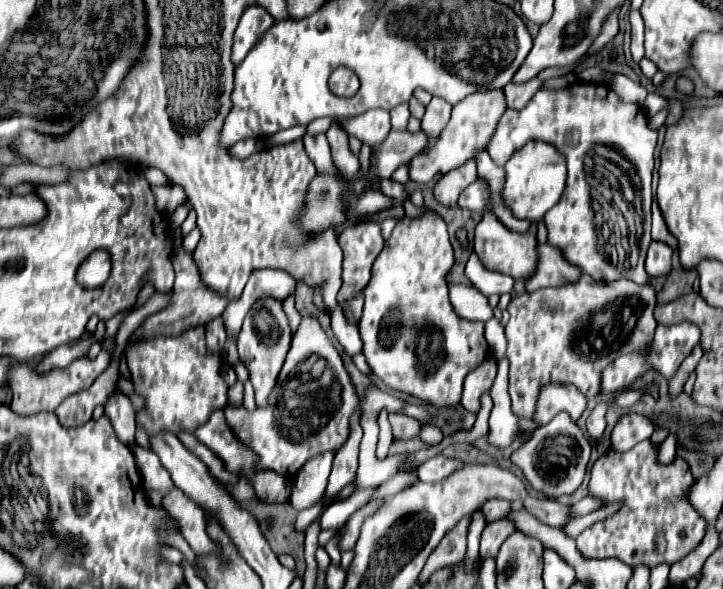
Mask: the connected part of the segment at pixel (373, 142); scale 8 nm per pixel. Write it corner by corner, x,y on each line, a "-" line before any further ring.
369,110
355,118
339,120
338,125
349,135
356,136
363,143
375,147
381,143
391,130
389,112

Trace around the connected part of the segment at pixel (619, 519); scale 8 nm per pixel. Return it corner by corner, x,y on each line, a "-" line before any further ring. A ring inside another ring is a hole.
649,438
639,442
627,452
607,450
591,468
589,478
589,496
601,498
603,506
611,502
621,502
621,508
593,526
585,528
577,536
577,548
587,558
621,558
631,566
653,568
661,562
677,562
687,556
705,536
705,520
695,512
691,502
687,502
687,492
693,486
695,478
687,460
675,456
673,462
659,462
659,444
-
683,496
685,500
663,510
665,498

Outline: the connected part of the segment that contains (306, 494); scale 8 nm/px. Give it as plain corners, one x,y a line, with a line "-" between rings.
323,452
321,456
307,460
299,468
293,480
293,490
291,490
291,502
297,510
303,510
323,498
333,456
335,456
333,452

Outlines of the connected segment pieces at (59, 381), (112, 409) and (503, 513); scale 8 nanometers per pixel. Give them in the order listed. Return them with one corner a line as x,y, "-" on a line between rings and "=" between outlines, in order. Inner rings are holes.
103,348
95,360
89,360
87,356
83,356
83,358
77,358
75,362
71,362
67,368
53,368
49,372
37,372
35,362
15,362
13,370
11,370
11,382
9,382
11,392
13,392
11,410
19,416
31,416
41,410
53,412
67,396
87,390
95,382
95,378
111,364
113,352
115,352
115,348
111,348
111,350
=
113,390
105,402
105,414
109,416
117,438
127,442
127,446
135,446
135,408
131,400
121,394
121,390
=
491,498
483,504
480,510
488,523
493,522
508,516
511,511
511,502
500,498

